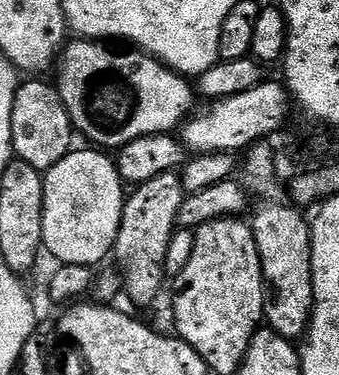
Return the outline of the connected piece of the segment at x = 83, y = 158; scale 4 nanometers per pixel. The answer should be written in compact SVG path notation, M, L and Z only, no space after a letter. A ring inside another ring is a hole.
M92 147L69 151L62 160L54 163L43 174L44 210L42 211L43 248L52 257L57 257L60 265L86 265L96 267L104 256L116 248L118 227L122 223L122 211L126 200L126 186L120 180L115 160L107 152Z

